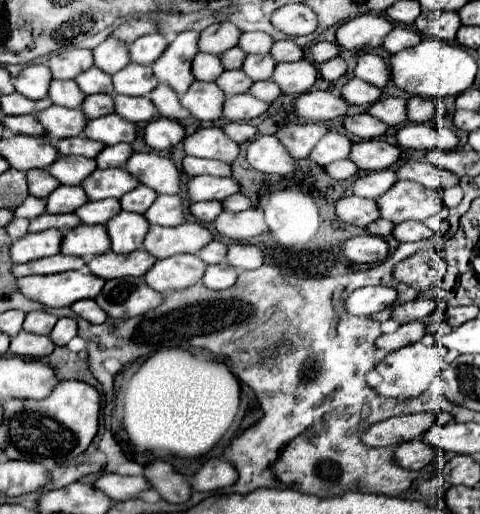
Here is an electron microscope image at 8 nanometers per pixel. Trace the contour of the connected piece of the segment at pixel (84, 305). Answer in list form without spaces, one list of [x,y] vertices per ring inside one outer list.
[[[79,300],[79,302],[71,304],[71,310],[73,310],[77,316],[81,316],[81,318],[93,322],[93,324],[103,324],[103,322],[107,320],[105,312],[101,312],[101,308],[97,306],[95,300]]]

